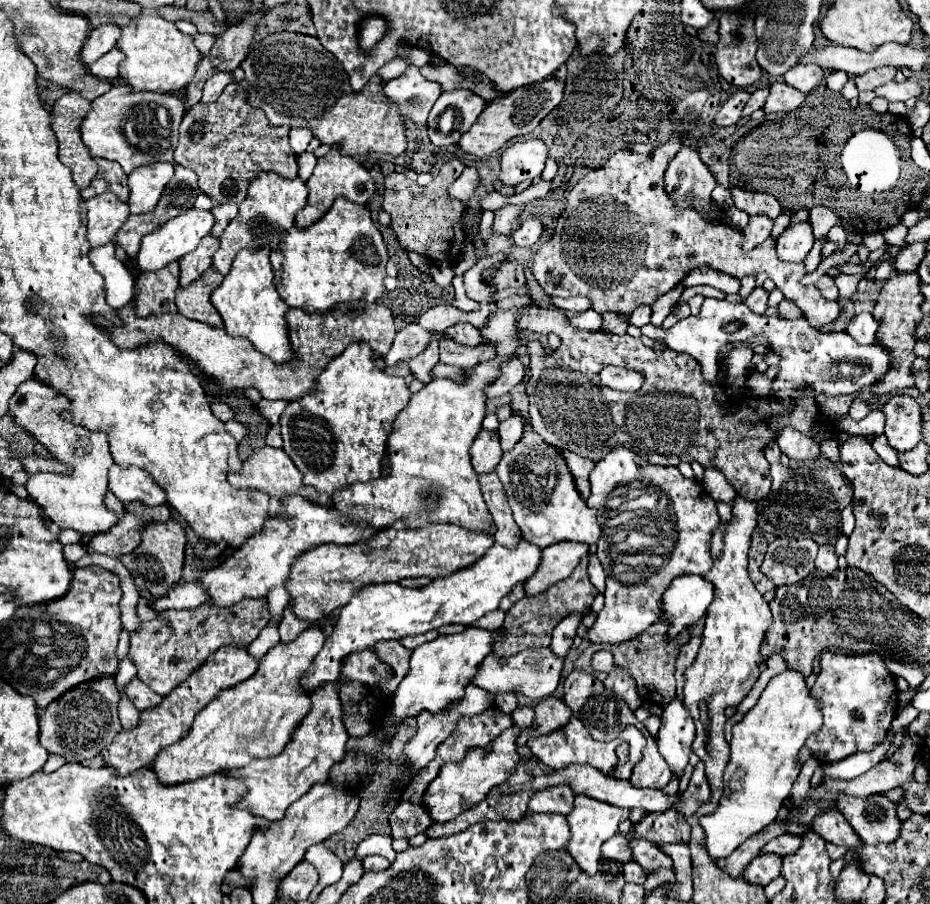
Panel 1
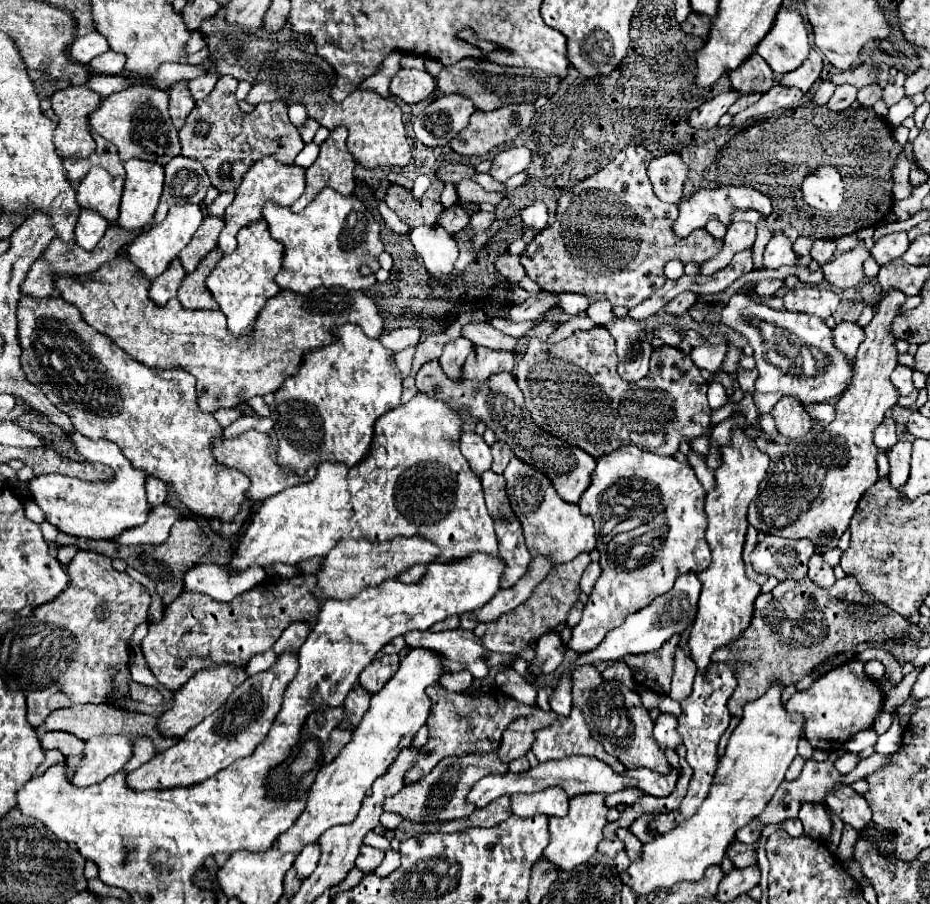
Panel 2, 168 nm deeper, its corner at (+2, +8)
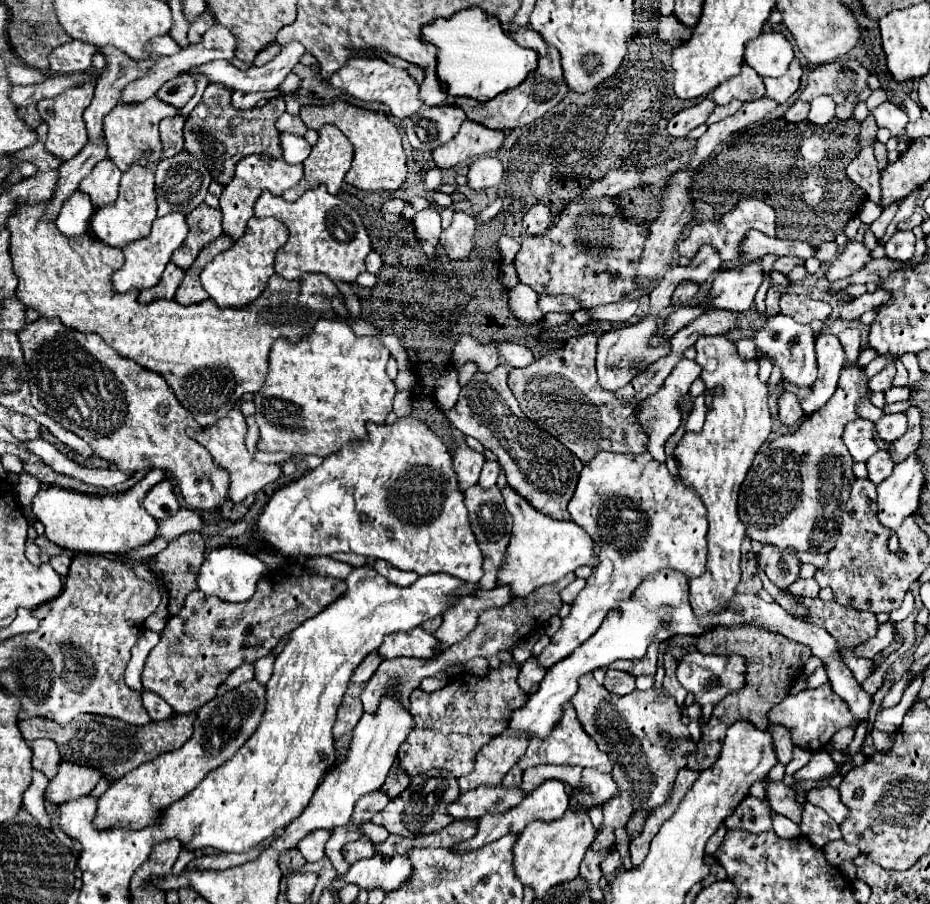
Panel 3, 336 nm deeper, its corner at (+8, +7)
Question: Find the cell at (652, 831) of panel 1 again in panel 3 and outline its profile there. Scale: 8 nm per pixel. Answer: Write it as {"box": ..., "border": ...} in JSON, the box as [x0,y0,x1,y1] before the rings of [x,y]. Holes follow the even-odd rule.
{"box":[677,652,745,726],"border":[[[687,652],[683,660],[679,662],[677,668],[677,680],[681,686],[693,694],[695,702],[701,706],[701,716],[699,716],[699,726],[705,726],[713,708],[729,694],[739,690],[745,684],[745,662],[741,656],[705,656],[701,652]]]}

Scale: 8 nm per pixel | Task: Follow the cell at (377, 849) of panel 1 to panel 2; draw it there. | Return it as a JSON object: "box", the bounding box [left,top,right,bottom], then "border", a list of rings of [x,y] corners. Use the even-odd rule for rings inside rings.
{"box":[375,851,401,877],"border":[[[387,851],[385,853],[385,859],[383,859],[383,863],[375,869],[375,875],[379,877],[387,877],[389,873],[393,873],[393,869],[397,869],[401,865],[401,859],[399,859],[399,853],[397,851]]]}

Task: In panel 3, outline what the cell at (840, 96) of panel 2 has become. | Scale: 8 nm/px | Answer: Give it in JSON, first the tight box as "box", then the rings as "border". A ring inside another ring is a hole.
{"box":[807,96,837,126],"border":[[[817,96],[815,100],[811,100],[811,110],[809,110],[807,120],[823,126],[835,116],[835,108],[837,108],[837,104],[835,104],[833,96]]]}

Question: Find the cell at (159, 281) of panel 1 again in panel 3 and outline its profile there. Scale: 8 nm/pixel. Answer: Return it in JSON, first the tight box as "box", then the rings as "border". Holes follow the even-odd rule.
{"box":[139,262,185,304],"border":[[[169,262],[165,272],[163,272],[163,276],[161,276],[161,280],[159,280],[159,284],[139,292],[139,302],[147,304],[147,302],[157,300],[157,298],[173,298],[177,288],[179,288],[179,284],[181,284],[181,280],[183,280],[183,274],[185,272],[177,264]]]}

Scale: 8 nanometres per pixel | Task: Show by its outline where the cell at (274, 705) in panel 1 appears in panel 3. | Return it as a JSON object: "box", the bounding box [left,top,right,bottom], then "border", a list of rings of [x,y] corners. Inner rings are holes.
{"box":[93,678,265,830],"border":[[[255,678],[223,696],[209,700],[197,712],[193,736],[179,750],[163,752],[159,758],[141,764],[111,784],[111,788],[99,798],[97,816],[93,822],[95,828],[129,826],[137,830],[153,824],[157,812],[189,794],[211,770],[225,764],[253,736],[265,712],[265,700],[265,684]]]}

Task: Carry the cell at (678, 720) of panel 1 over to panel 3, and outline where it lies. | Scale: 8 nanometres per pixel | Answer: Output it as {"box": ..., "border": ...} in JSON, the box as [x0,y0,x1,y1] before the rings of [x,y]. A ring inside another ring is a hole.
{"box":[571,768,619,808],"border":[[[593,768],[583,770],[581,784],[583,784],[583,790],[573,792],[571,804],[583,804],[583,806],[591,808],[597,804],[605,804],[609,798],[613,798],[619,792],[611,774],[597,772]]]}

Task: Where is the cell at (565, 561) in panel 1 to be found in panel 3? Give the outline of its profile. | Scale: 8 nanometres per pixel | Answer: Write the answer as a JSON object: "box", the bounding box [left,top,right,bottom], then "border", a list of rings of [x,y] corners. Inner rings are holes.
{"box":[435,586,511,648],"border":[[[497,586],[495,590],[477,590],[461,598],[455,608],[449,608],[443,614],[443,624],[435,632],[435,638],[441,640],[443,648],[449,648],[475,628],[479,612],[485,612],[487,608],[501,608],[511,600],[511,588],[507,586]]]}

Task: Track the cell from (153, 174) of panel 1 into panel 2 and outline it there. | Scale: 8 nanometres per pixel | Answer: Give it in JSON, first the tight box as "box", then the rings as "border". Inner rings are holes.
{"box":[117,159,163,231],"border":[[[129,159],[123,163],[127,177],[117,225],[125,231],[143,231],[153,223],[163,187],[163,167],[151,161]]]}

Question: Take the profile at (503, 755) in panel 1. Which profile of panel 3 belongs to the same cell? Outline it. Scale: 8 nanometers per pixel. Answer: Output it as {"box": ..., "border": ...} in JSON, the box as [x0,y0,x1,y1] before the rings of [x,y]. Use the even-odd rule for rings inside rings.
{"box":[371,770,459,836],"border":[[[429,770],[425,774],[419,774],[411,780],[411,784],[393,800],[389,800],[389,804],[385,806],[385,810],[377,812],[371,822],[385,826],[391,834],[399,834],[399,836],[419,836],[419,834],[429,834],[429,832],[439,832],[441,828],[445,828],[447,824],[453,822],[451,816],[447,816],[447,806],[459,796],[459,782],[455,776],[451,776],[451,772],[447,770]]]}

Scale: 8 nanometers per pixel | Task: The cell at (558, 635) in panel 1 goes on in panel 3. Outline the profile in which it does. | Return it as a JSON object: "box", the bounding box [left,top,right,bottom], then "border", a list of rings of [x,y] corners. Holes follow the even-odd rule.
{"box":[519,656,545,692],"border":[[[531,656],[523,666],[521,666],[521,670],[519,670],[519,686],[525,690],[525,692],[529,692],[529,688],[533,686],[533,684],[539,684],[541,680],[543,680],[543,676],[545,676],[545,668],[541,668],[539,666],[539,660],[537,660],[537,656]]]}

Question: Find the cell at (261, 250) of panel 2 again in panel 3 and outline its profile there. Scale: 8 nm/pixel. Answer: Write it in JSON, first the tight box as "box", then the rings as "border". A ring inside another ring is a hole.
{"box":[201,218,289,308],"border":[[[251,218],[245,234],[225,252],[215,256],[201,272],[201,284],[219,308],[245,308],[265,288],[269,278],[275,274],[273,258],[275,252],[287,242],[289,230],[275,218]]]}

